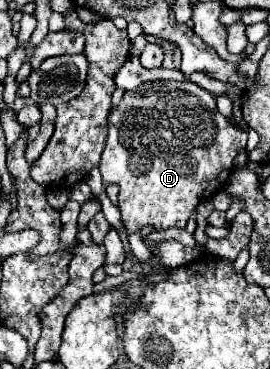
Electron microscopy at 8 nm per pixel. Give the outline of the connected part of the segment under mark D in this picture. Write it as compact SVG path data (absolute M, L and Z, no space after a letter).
M190 80L144 82L138 88L126 92L120 104L108 116L108 140L100 162L102 184L120 186L120 212L128 232L140 230L148 224L152 224L156 230L164 230L170 226L184 228L198 202L210 198L226 186L226 180L232 172L234 156L244 146L246 132L234 128L228 118L218 112L214 96L204 88L196 86Z

